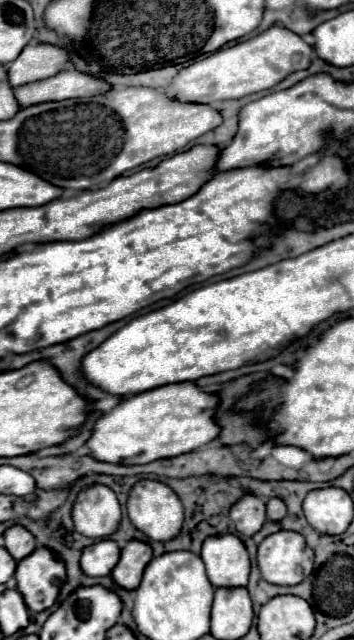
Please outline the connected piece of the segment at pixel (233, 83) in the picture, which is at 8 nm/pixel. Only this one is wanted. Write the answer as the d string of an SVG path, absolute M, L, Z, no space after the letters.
M274 25L248 41L220 49L208 55L206 59L182 69L176 75L176 79L166 87L166 93L174 99L192 103L216 103L220 99L240 99L250 93L270 89L296 71L308 69L312 55L314 47L304 43L304 39L298 33Z

